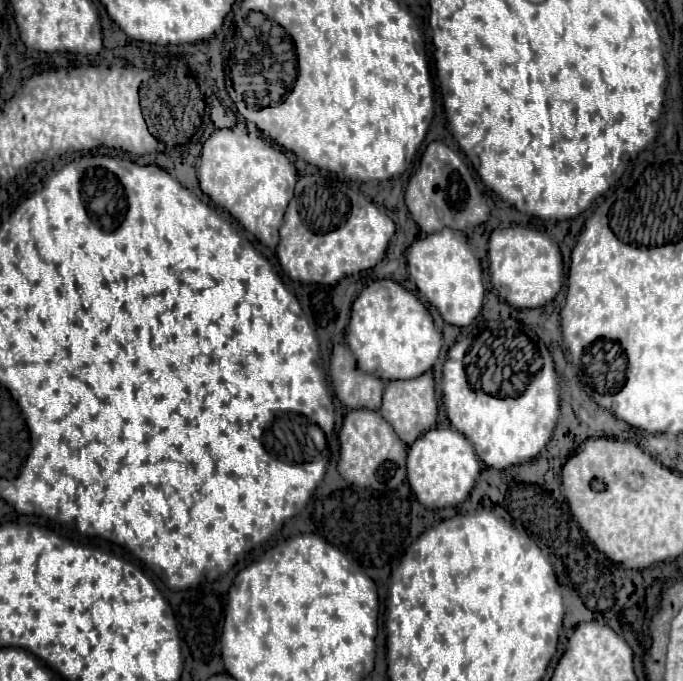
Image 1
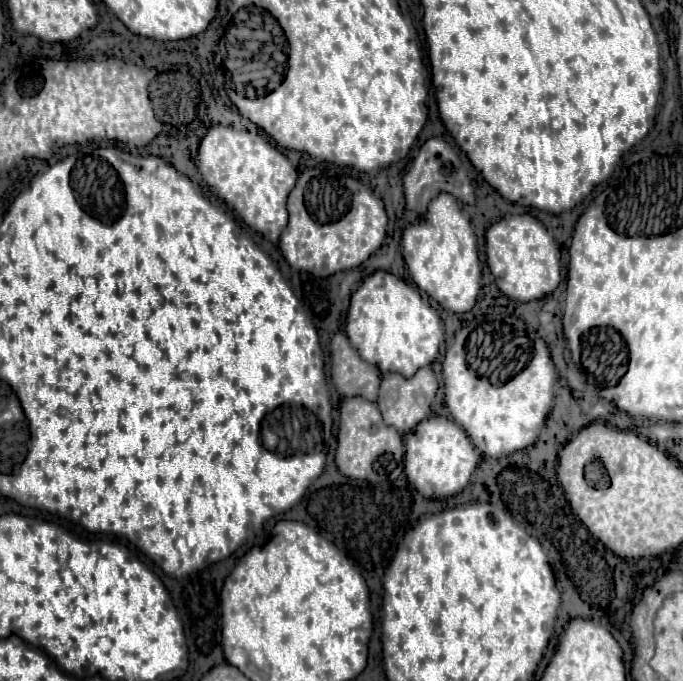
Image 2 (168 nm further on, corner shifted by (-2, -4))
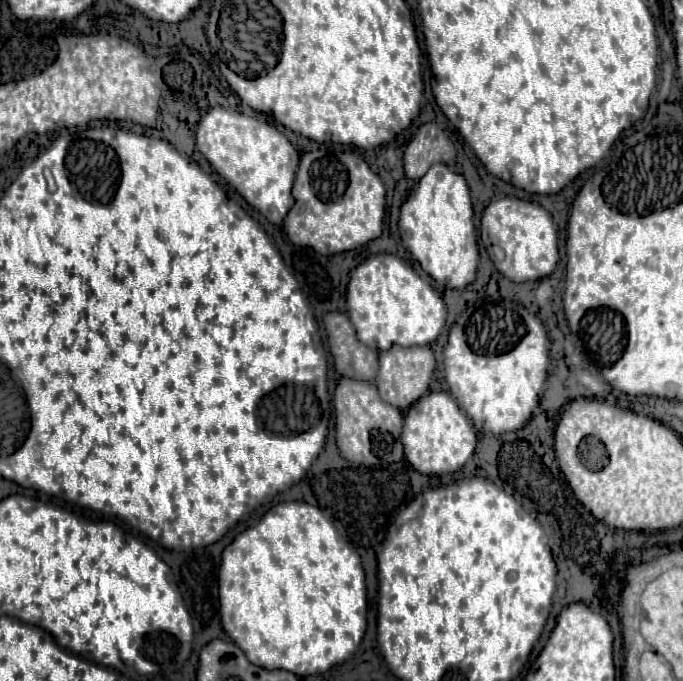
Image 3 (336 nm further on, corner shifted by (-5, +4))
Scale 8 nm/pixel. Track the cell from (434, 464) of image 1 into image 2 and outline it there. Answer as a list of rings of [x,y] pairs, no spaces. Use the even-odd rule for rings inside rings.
[[[431,415],[423,419],[411,435],[405,435],[405,475],[423,497],[445,499],[459,493],[469,483],[479,461],[479,451],[451,417]]]

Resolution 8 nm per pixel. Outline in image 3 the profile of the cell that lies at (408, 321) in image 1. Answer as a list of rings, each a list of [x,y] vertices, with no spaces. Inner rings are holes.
[[[372,255],[360,263],[350,273],[346,303],[356,337],[374,351],[386,351],[392,345],[432,345],[446,325],[446,305],[440,293],[396,255]]]

